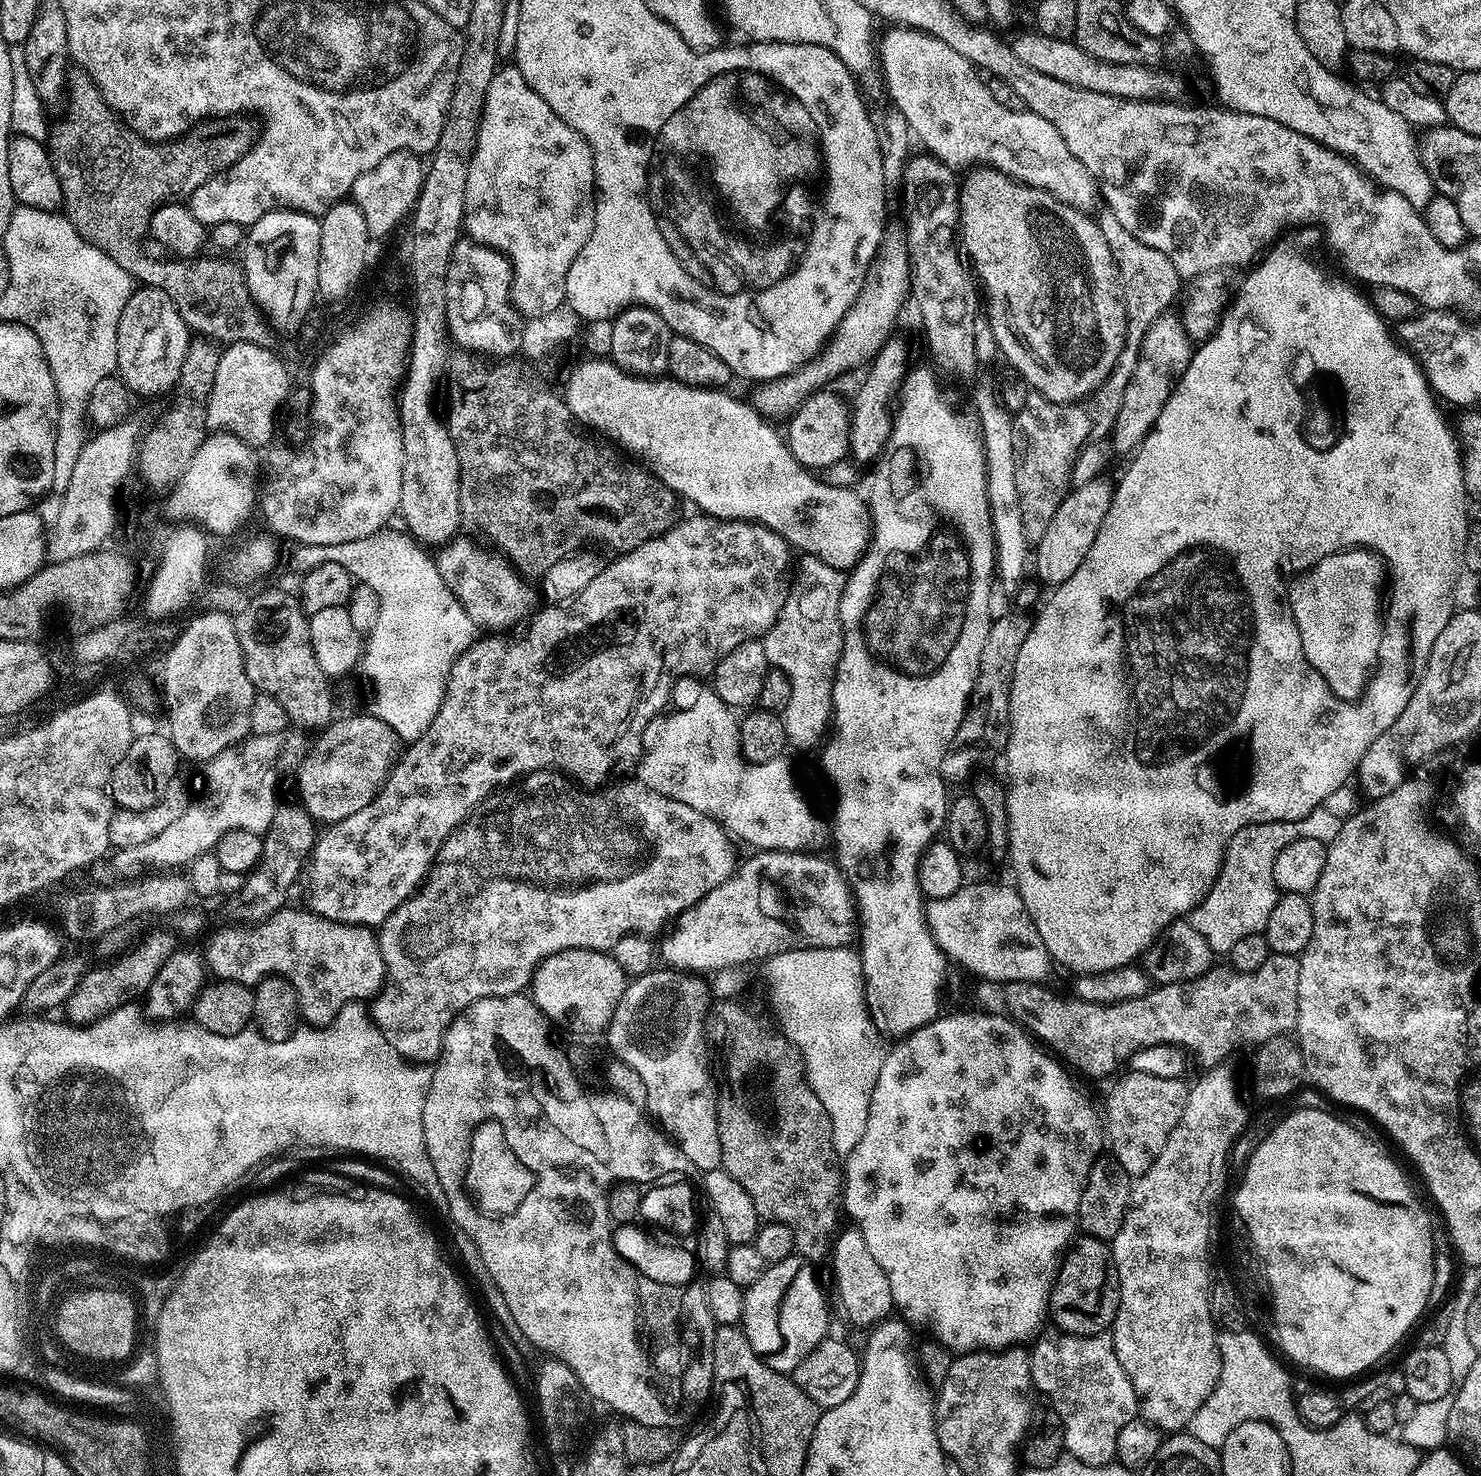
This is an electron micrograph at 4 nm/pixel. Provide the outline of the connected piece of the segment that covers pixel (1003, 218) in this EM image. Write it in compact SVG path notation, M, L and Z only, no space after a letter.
M976 166L969 172L972 173L965 180L963 177L958 184L958 207L960 210L958 236L962 241L963 251L970 261L971 271L982 289L982 296L986 301L986 315L994 330L994 338L1000 347L999 355L1003 359L1005 356L1006 359L1012 360L1013 369L1011 368L1011 371L1021 381L1027 383L1031 391L1039 392L1050 402L1071 404L1083 401L1091 396L1100 387L1100 383L1112 373L1124 345L1128 342L1128 311L1124 305L1124 291L1120 288L1120 271L1114 262L1114 254L1110 254L1110 246L1102 234L1100 225L1089 213L1081 212L1073 204L1062 202L1046 190L1024 184L1013 176L1007 176L997 168Z

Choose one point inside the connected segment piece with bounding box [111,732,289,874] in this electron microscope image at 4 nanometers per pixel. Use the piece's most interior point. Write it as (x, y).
(239, 793)

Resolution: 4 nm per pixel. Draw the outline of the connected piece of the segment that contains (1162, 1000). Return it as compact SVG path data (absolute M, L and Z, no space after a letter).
M1273 954L1262 962L1256 972L1240 972L1231 966L1213 966L1208 972L1180 984L1161 984L1138 998L1113 1004L1095 1004L1077 1000L1075 995L1063 996L1044 982L1019 980L1003 989L1007 1015L1026 1029L1041 1045L1047 1046L1061 1061L1073 1064L1088 1076L1108 1076L1119 1064L1127 1065L1135 1051L1148 1046L1170 1044L1179 1046L1191 1059L1209 1070L1223 1065L1231 1052L1239 1048L1251 1049L1268 1040L1291 1033L1296 1027L1298 1014L1299 959L1286 954Z

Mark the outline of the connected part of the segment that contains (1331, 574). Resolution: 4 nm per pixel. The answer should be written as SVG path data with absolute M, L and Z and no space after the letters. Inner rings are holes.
M1350 548L1347 552L1339 552L1338 554L1330 554L1330 558L1322 558L1322 562L1313 564L1303 574L1297 575L1291 581L1290 587L1296 592L1296 596L1288 596L1288 605L1292 611L1294 622L1298 626L1298 634L1302 637L1304 644L1312 644L1312 648L1316 648L1316 652L1312 652L1312 648L1308 648L1306 658L1310 662L1310 666L1314 666L1314 670L1318 670L1318 674L1322 674L1322 678L1326 678L1326 686L1337 690L1350 690L1353 688L1355 692L1364 692L1368 687L1368 679L1372 677L1370 665L1380 659L1380 639L1386 631L1385 625L1382 623L1382 608L1380 612L1380 587L1386 584L1386 564L1381 557L1374 552L1369 552L1363 548ZM1308 608L1312 608L1312 612L1316 612L1316 616L1308 616Z

